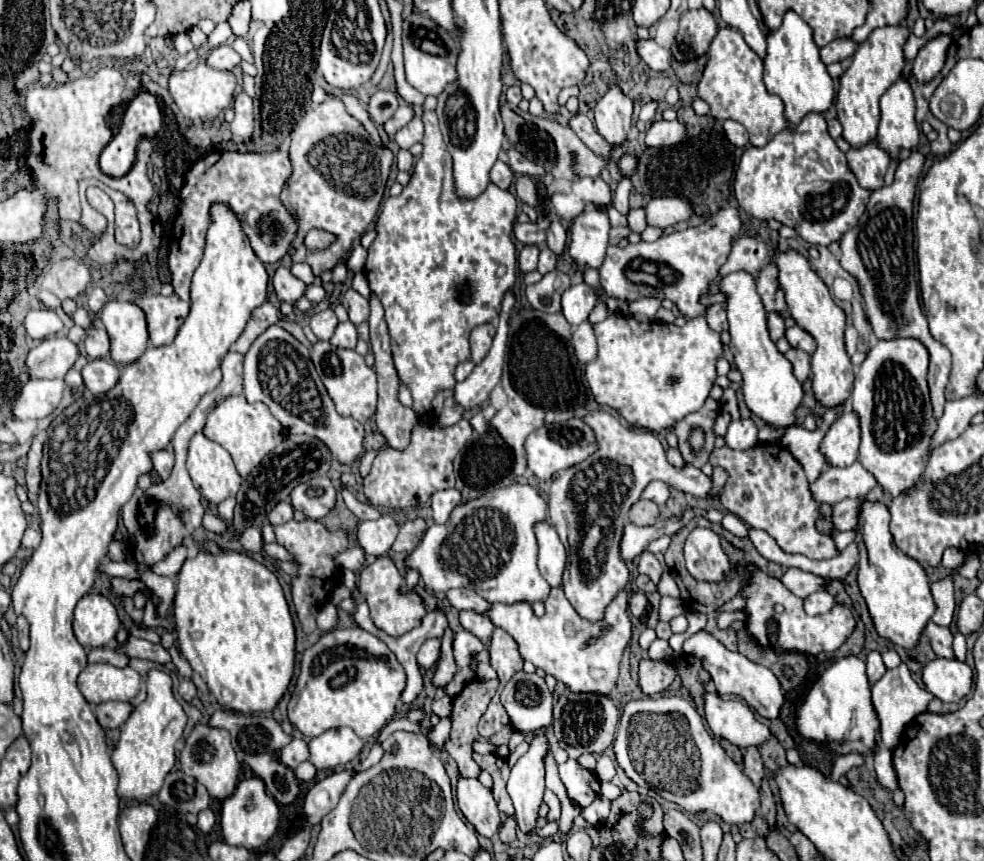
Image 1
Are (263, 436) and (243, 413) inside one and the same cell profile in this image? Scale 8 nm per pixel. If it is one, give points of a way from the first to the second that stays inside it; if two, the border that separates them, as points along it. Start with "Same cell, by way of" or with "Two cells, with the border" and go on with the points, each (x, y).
Same cell, by way of (254, 432)

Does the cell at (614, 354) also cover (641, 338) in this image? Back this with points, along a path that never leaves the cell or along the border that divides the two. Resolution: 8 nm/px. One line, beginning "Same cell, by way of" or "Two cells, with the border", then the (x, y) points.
Same cell, by way of (627, 348)

